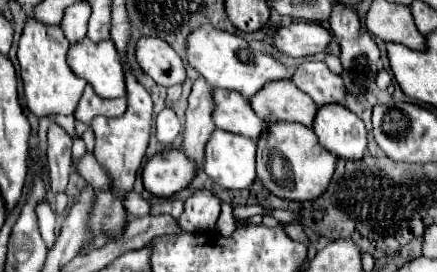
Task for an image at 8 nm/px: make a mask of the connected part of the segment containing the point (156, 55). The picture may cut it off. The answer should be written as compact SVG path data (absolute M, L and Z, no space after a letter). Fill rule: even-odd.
M143 35L135 45L135 57L139 67L163 87L171 87L185 81L185 65L181 57L159 37Z

